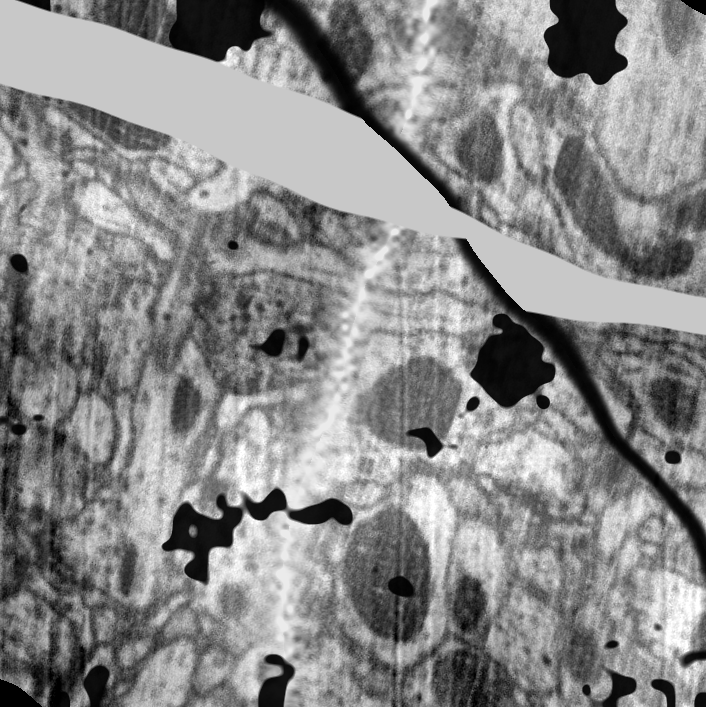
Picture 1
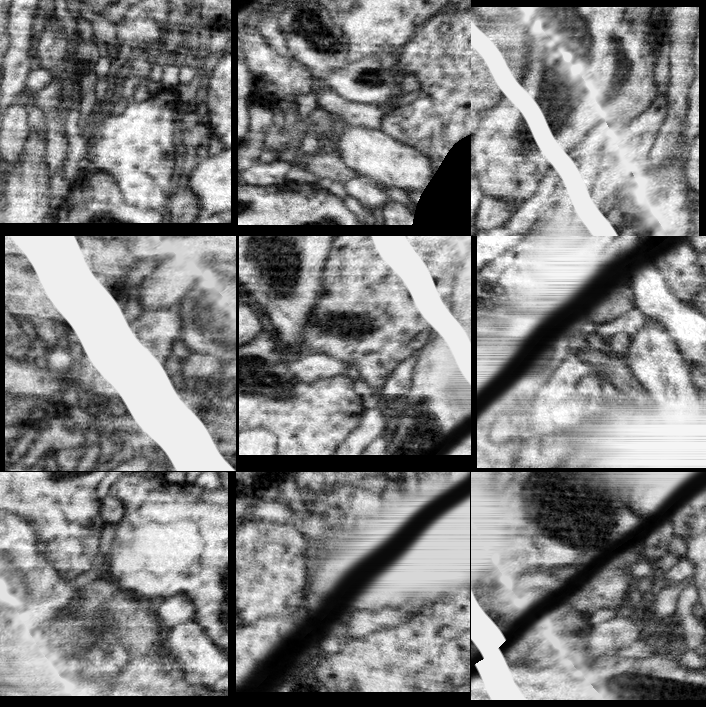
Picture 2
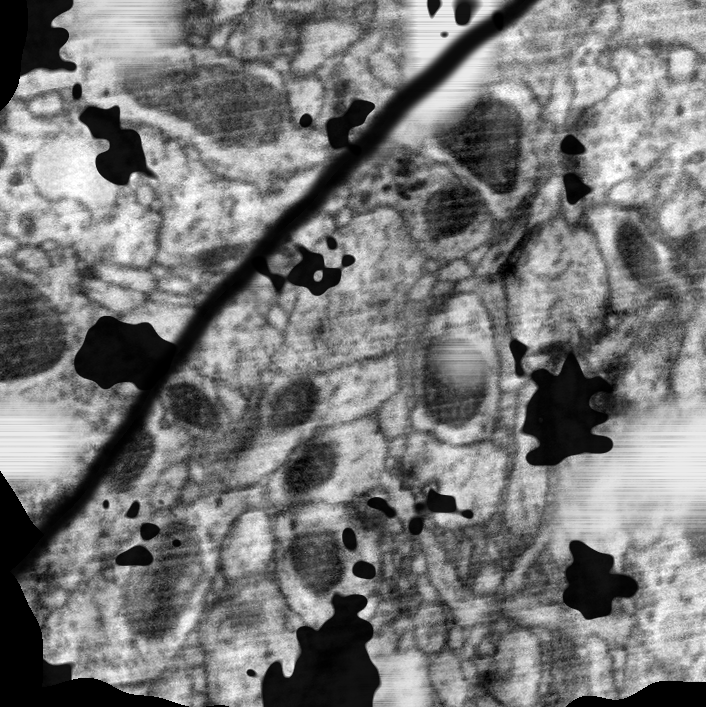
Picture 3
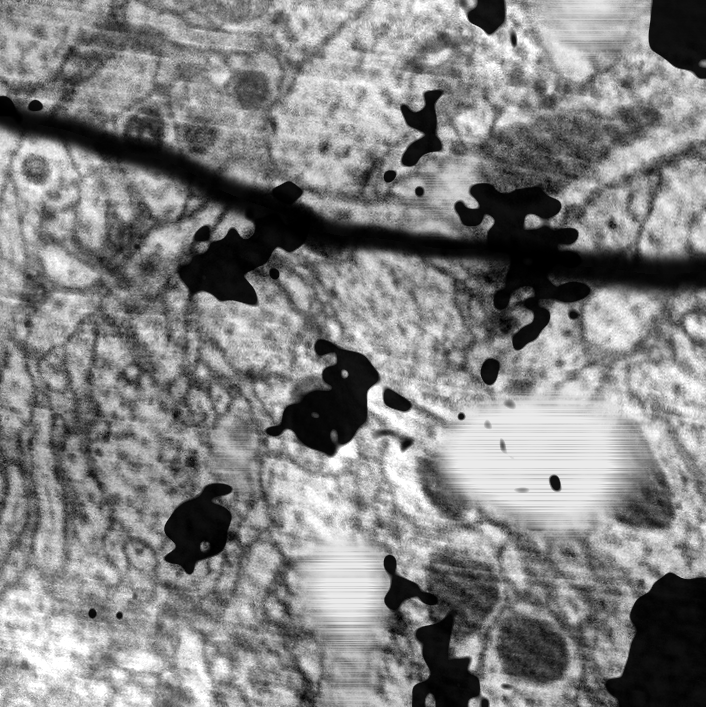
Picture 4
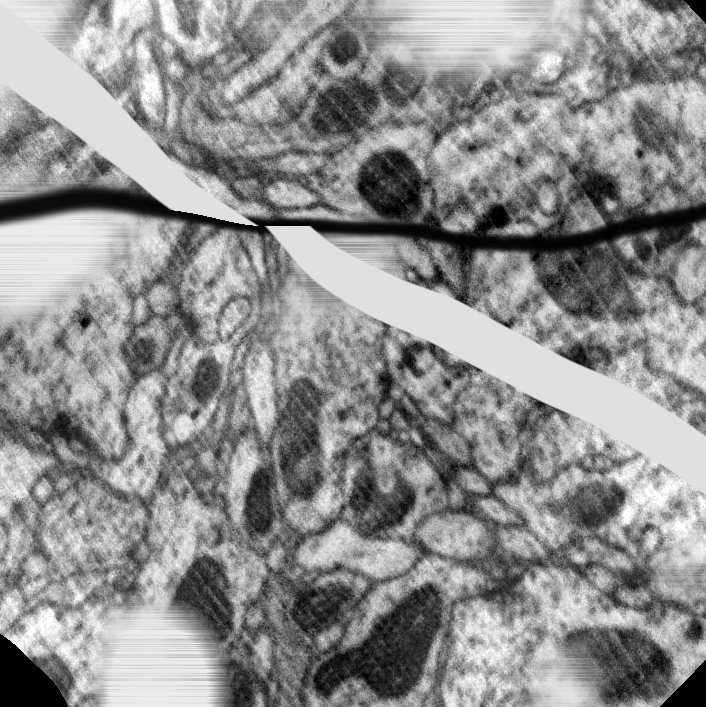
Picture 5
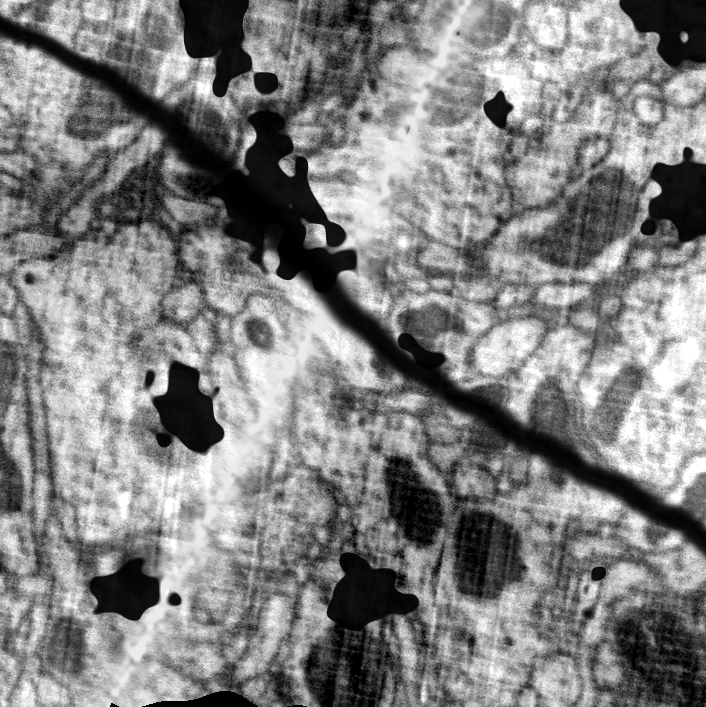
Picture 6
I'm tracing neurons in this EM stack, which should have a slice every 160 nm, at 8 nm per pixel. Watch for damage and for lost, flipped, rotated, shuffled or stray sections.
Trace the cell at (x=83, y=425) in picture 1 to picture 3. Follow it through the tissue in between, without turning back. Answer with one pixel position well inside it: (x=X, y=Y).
(x=304, y=93)

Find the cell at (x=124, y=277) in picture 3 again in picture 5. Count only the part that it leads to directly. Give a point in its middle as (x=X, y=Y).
(x=498, y=511)

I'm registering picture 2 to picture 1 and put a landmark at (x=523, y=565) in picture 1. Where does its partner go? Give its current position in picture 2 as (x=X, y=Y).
(x=270, y=597)

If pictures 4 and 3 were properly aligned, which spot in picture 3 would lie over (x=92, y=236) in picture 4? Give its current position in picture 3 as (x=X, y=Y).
(x=680, y=203)

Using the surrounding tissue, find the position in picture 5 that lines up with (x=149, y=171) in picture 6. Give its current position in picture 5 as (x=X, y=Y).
(x=250, y=183)

